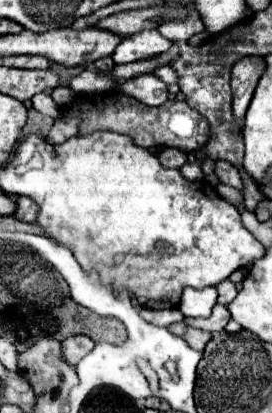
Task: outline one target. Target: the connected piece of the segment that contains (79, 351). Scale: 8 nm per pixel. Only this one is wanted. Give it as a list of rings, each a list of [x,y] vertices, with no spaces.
[[[73,335],[67,337],[63,341],[63,357],[67,359],[67,363],[77,365],[87,353],[91,353],[95,347],[95,341],[87,335]]]

